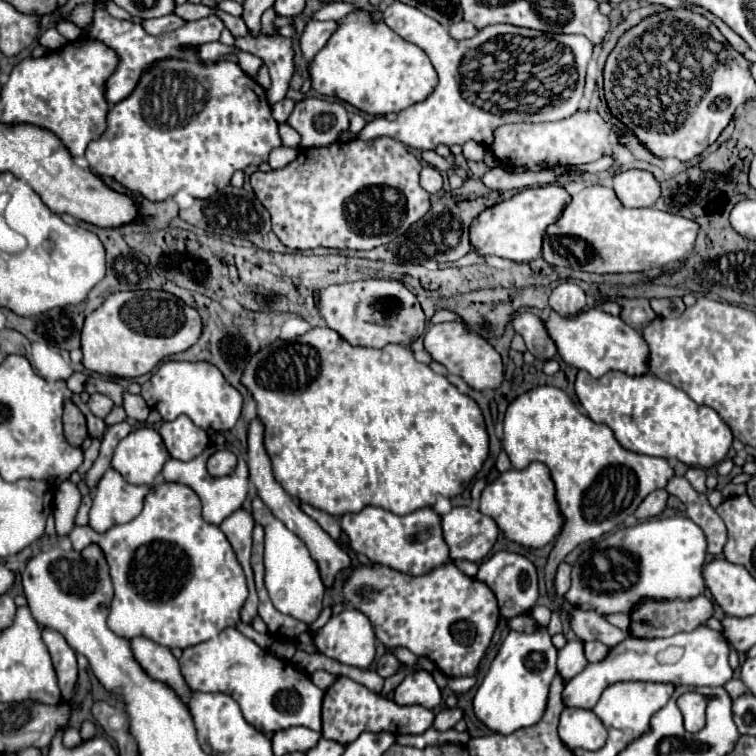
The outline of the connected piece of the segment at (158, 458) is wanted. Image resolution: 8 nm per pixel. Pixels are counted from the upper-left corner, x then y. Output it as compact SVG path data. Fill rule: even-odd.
M140 427L118 443L112 467L132 485L152 485L168 459L162 437L150 427Z

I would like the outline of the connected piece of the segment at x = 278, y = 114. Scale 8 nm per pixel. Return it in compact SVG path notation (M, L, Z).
M284 99L284 101L276 103L276 105L272 107L272 115L274 115L274 119L276 119L278 123L284 123L284 121L288 119L288 115L292 113L292 105L294 105L292 99Z

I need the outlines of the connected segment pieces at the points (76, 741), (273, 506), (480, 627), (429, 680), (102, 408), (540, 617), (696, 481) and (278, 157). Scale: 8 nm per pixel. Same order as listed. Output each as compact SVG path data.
M68 727L68 729L64 731L64 745L66 745L68 749L74 749L74 747L76 747L76 745L80 745L80 743L82 743L80 731L78 731L78 729Z
M254 419L252 425L250 425L250 429L248 429L248 469L250 469L250 481L254 483L258 497L270 507L270 511L274 513L274 517L280 519L290 531L294 531L294 533L308 545L310 555L316 559L316 563L318 563L318 567L320 567L320 573L322 573L322 579L324 579L326 587L332 587L336 573L352 567L350 555L348 555L346 549L342 549L338 543L334 543L332 537L330 537L312 517L308 517L308 515L294 503L294 499L282 489L282 485L274 479L272 465L270 465L270 457L268 457L268 453L266 453L266 449L264 449L264 443L262 443L262 435L264 435L264 427L262 427L262 423L260 423L258 419Z
M454 563L420 577L384 565L360 565L352 569L344 585L344 599L372 621L376 637L386 649L402 645L412 653L426 653L448 677L476 673L500 619L496 597L488 585L464 575Z
M418 669L408 673L404 681L394 689L394 701L398 705L424 705L428 709L434 709L442 701L442 693L432 673Z
M94 393L94 395L90 395L90 401L88 401L90 411L92 411L96 417L100 417L100 419L104 419L104 417L110 413L112 405L114 405L112 399L106 397L106 395L102 395L102 393Z
M536 605L536 607L532 609L532 617L536 619L536 623L538 623L540 627L548 627L548 623L550 623L550 617L552 617L552 611L550 611L548 607Z
M690 467L686 471L686 479L698 493L706 493L706 473L700 467Z
M281 145L272 150L272 153L270 153L270 159L268 159L268 163L270 163L270 167L272 167L272 169L280 169L280 167L288 165L290 161L294 161L298 153L299 152L294 148Z

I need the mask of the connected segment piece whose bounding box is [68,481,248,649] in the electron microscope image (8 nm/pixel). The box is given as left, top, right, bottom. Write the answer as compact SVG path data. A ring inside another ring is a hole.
M156 483L152 493L144 497L142 513L124 525L114 525L104 533L96 533L92 527L74 527L70 531L70 541L74 551L86 549L88 545L100 545L114 583L114 599L110 603L108 627L124 639L148 637L164 647L186 649L190 645L202 643L226 627L234 627L240 619L240 609L248 597L246 577L232 553L232 545L220 531L202 519L202 505L198 495L180 483Z

